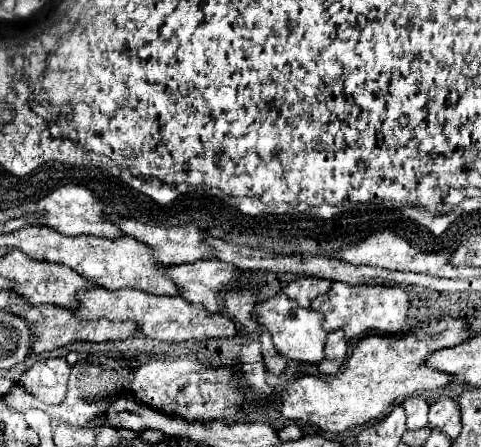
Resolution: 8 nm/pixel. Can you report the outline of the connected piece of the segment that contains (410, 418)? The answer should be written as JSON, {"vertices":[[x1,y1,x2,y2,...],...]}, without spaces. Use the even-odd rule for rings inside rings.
{"vertices":[[411,396,403,402,407,412,407,428,425,428,427,426,427,412,429,404,421,396]]}

